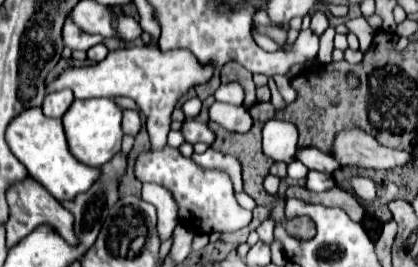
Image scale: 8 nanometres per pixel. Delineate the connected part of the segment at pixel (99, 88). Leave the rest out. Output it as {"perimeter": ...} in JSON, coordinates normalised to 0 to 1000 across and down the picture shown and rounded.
{"perimeter":[[[364,135],[364,165],[321,172],[321,180],[287,180],[258,195],[254,225],[196,255],[163,255],[153,262],[124,315],[115,315],[115,345],[134,345],[148,330],[167,330],[182,367],[273,367],[273,360],[306,360],[316,367],[335,419],[354,442],[354,502],[364,562],[388,562],[397,547],[397,502],[407,494],[407,427],[421,382],[469,315],[488,315],[512,277],[512,240],[478,240],[459,195],[440,180],[388,195],[378,180],[373,135]]]}

